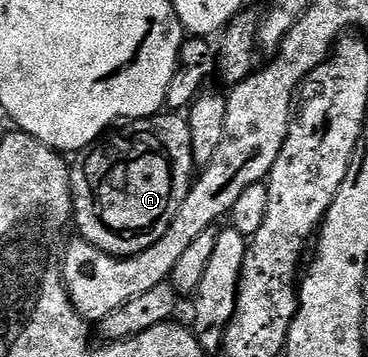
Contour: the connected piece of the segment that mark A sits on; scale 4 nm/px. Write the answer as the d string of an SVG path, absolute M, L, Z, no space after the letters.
M165 111L160 115L143 117L140 120L130 120L128 123L122 124L120 127L114 128L112 131L98 137L88 149L84 150L72 162L69 178L73 184L75 229L77 225L78 231L81 232L78 234L90 241L95 248L101 249L104 253L111 254L112 257L133 257L137 253L142 253L144 249L151 247L163 235L167 235L167 227L171 227L175 215L179 215L179 207L183 207L183 199L187 199L190 189L193 188L195 166L193 163L193 152L191 151L191 127L189 126L189 122L184 116L178 115L173 111Z

